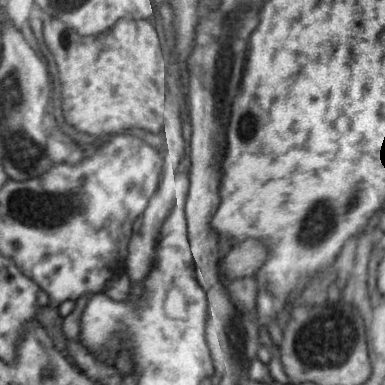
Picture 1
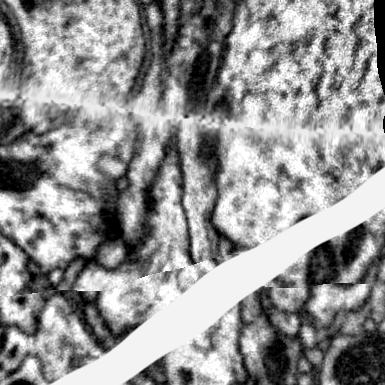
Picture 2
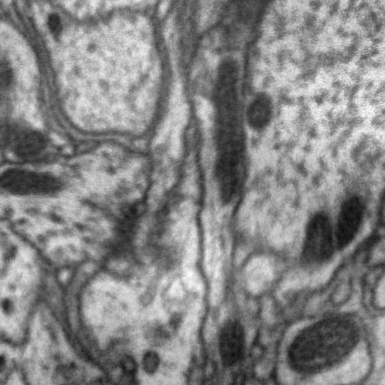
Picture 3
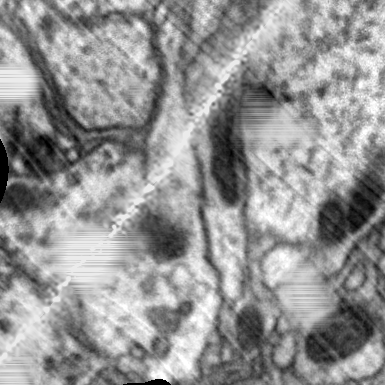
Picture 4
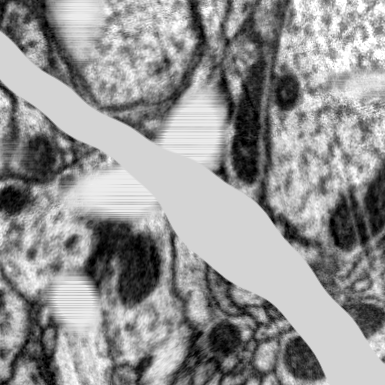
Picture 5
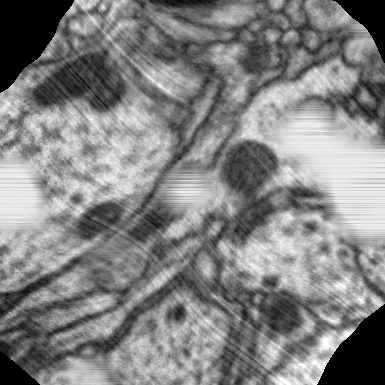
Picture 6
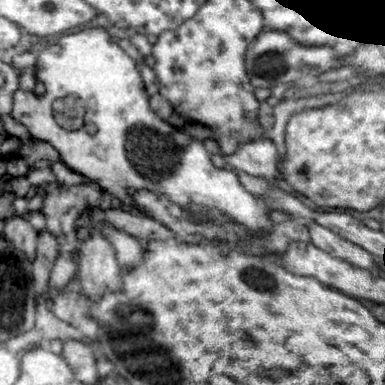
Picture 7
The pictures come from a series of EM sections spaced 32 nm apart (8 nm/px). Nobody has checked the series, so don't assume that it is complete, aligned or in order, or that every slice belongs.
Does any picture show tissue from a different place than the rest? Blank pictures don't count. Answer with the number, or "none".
none

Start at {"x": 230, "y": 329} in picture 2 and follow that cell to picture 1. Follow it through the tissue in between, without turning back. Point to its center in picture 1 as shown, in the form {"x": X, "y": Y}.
{"x": 167, "y": 324}

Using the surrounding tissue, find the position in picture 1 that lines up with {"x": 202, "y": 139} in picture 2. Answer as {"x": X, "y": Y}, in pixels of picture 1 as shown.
{"x": 212, "y": 154}

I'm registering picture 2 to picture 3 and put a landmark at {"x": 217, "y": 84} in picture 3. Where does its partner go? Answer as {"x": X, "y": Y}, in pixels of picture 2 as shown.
{"x": 190, "y": 73}

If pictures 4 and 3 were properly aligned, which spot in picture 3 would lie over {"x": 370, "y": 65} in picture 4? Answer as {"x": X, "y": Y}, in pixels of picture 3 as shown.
{"x": 372, "y": 77}

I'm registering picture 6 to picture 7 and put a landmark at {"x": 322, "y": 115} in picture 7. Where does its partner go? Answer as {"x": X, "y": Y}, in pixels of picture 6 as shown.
{"x": 217, "y": 345}

